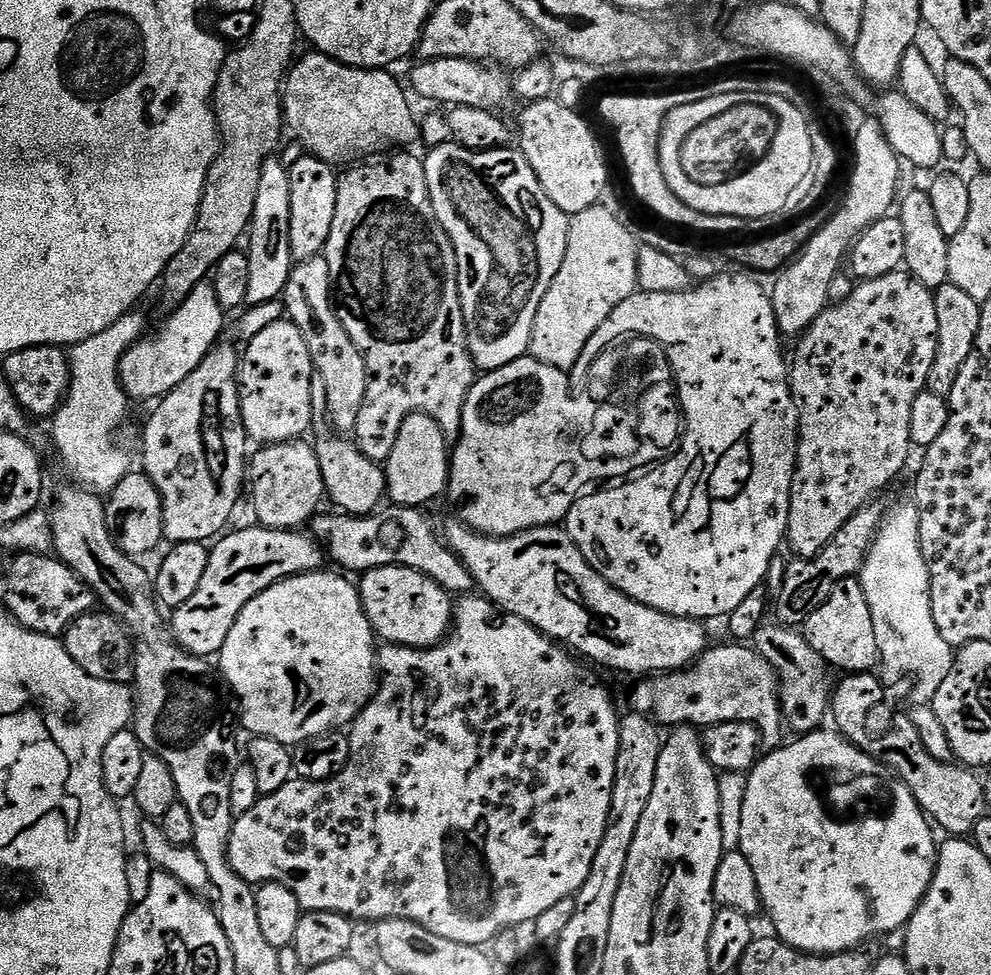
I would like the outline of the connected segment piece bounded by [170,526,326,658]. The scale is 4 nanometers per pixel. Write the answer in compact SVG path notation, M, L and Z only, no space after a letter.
M240 528L237 532L228 530L211 545L206 562L206 571L202 574L202 582L198 582L198 590L190 597L190 602L182 602L170 616L170 631L177 644L195 656L215 657L222 650L230 630L234 630L234 622L238 614L255 598L270 586L282 582L291 576L299 576L306 572L318 572L325 567L326 553L307 531L289 530L287 528Z

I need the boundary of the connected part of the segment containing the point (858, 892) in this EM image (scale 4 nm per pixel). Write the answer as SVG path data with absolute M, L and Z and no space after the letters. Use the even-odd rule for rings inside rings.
M839 731L815 732L801 735L796 741L797 744L785 743L779 748L771 749L767 754L761 755L757 759L752 771L747 773L748 785L746 786L746 802L742 805L742 834L740 835L739 851L750 862L750 870L754 870L754 878L758 882L758 894L763 911L768 911L768 916L772 919L775 935L792 948L797 948L800 952L810 952L818 956L831 956L834 952L848 952L851 948L859 948L871 936L883 937L885 933L907 925L908 919L916 913L930 882L936 873L936 857L938 855L937 833L930 823L924 811L918 806L910 786L902 782L895 772L891 772L885 764L875 760L873 756L868 756L858 746L854 746L845 736L841 736ZM822 772L824 781L834 784L836 790L832 794L832 800L836 803L836 808L844 816L860 816L857 820L839 820L836 816L828 813L828 808L824 805L824 796L828 788L824 784L819 784L816 779Z

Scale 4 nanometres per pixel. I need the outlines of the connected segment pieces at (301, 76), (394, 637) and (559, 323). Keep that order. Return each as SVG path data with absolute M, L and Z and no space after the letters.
M323 54L311 55L301 55L293 63L282 85L284 123L287 131L292 131L300 139L300 144L304 147L301 149L305 153L333 166L352 166L403 149L412 139L417 139L418 116L412 113L412 108L408 105L409 93L400 89L400 84L391 76L391 71L351 68L348 64L339 64Z
M398 566L371 568L359 577L360 601L372 631L388 644L431 646L444 639L454 620L454 600L426 574Z
M604 207L582 210L582 214L569 219L568 245L566 258L562 258L562 270L558 270L554 282L550 282L534 318L534 330L528 347L532 359L566 373L571 373L574 362L578 362L586 342L590 342L594 330L598 330L598 326L602 326L602 322L610 318L614 306L626 302L626 298L638 291L638 240L632 237L631 230L610 209Z

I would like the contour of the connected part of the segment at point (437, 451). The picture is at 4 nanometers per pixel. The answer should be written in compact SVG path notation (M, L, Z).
M421 412L410 414L394 438L394 450L386 461L386 496L393 505L402 508L423 509L424 504L445 495L448 490L448 465L450 463L450 440L444 431Z

